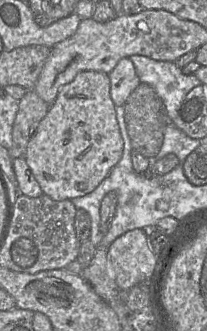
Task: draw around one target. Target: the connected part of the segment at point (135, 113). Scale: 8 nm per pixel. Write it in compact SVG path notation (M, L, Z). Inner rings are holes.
M140 83L123 107L132 150L154 159L161 149L164 130L170 122L162 101L150 85Z

